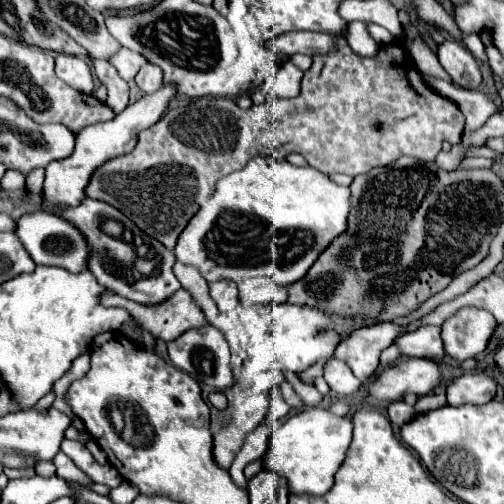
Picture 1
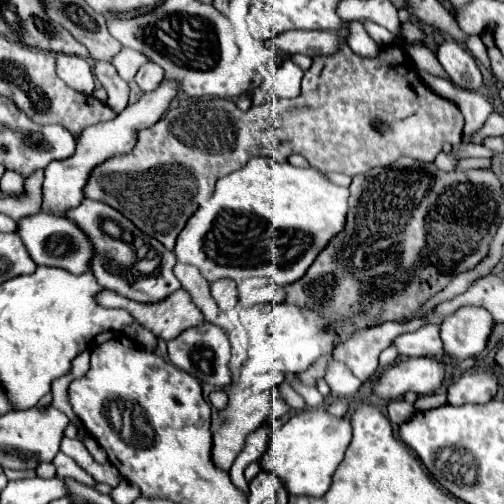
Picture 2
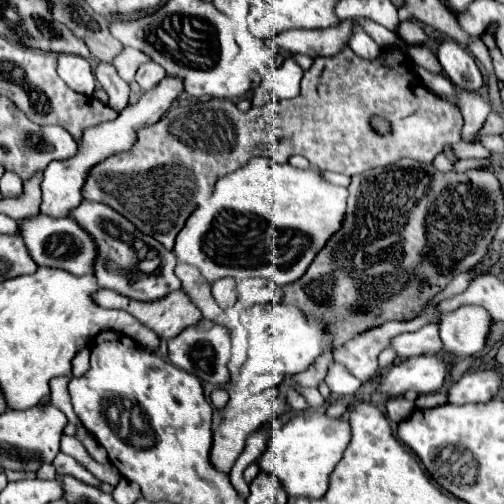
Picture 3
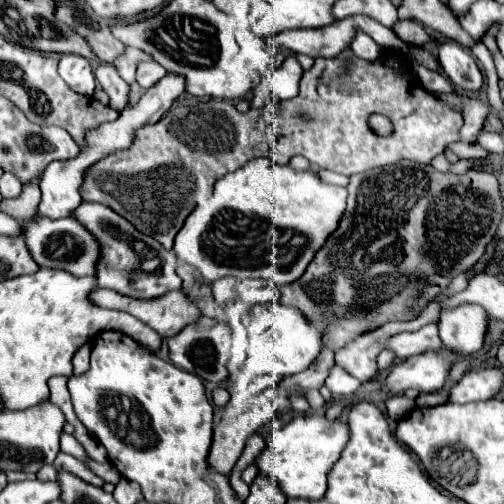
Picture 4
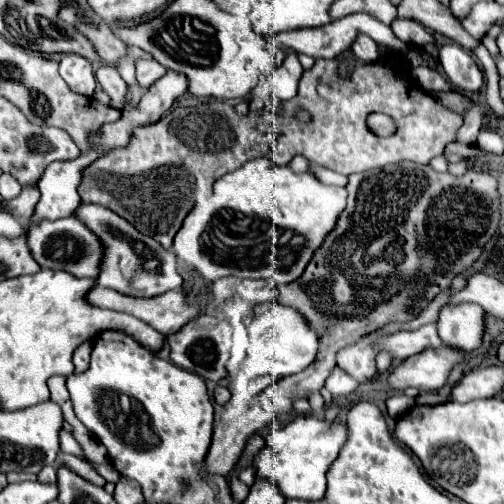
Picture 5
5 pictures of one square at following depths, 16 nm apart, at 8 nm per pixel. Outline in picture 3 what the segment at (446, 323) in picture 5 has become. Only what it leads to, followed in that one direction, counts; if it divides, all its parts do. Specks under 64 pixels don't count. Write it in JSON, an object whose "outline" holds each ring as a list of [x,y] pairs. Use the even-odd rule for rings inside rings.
{"outline":[[[460,306],[458,310],[444,314],[440,322],[440,338],[444,350],[462,360],[478,354],[490,334],[492,316],[480,306]]]}

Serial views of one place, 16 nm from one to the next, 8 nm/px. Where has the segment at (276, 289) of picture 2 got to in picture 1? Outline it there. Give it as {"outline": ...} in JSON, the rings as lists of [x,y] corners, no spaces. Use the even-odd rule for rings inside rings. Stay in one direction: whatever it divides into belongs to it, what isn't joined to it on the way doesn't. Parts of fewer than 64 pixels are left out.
{"outline":[[[250,278],[238,290],[240,298],[246,300],[246,304],[262,304],[262,302],[284,304],[288,298],[288,290],[274,284],[270,278]]]}

